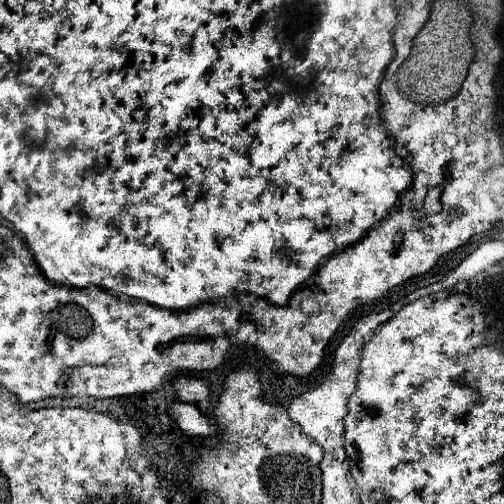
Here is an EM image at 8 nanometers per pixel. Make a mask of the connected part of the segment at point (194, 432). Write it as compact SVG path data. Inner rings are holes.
M173 402L167 410L167 414L171 416L171 420L189 436L211 436L211 426L205 414L201 414L197 410L197 406L193 404L185 404L185 402Z

